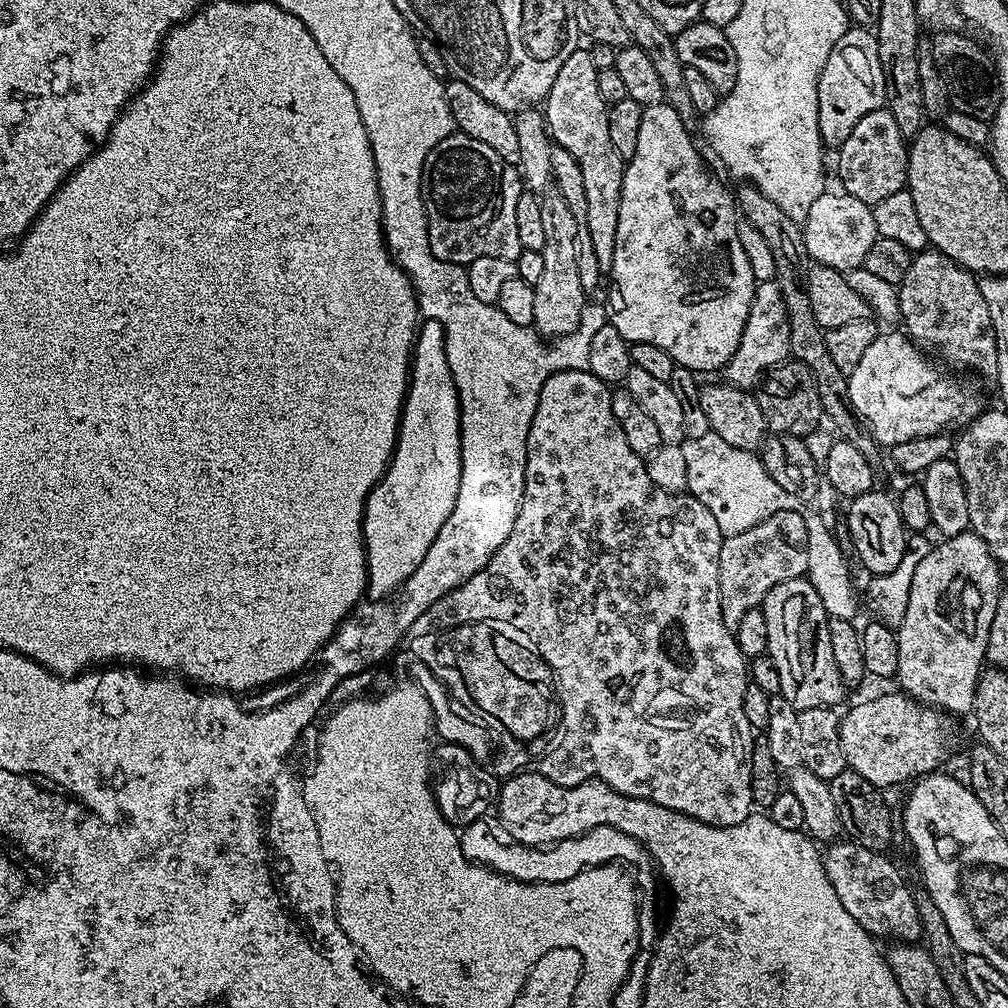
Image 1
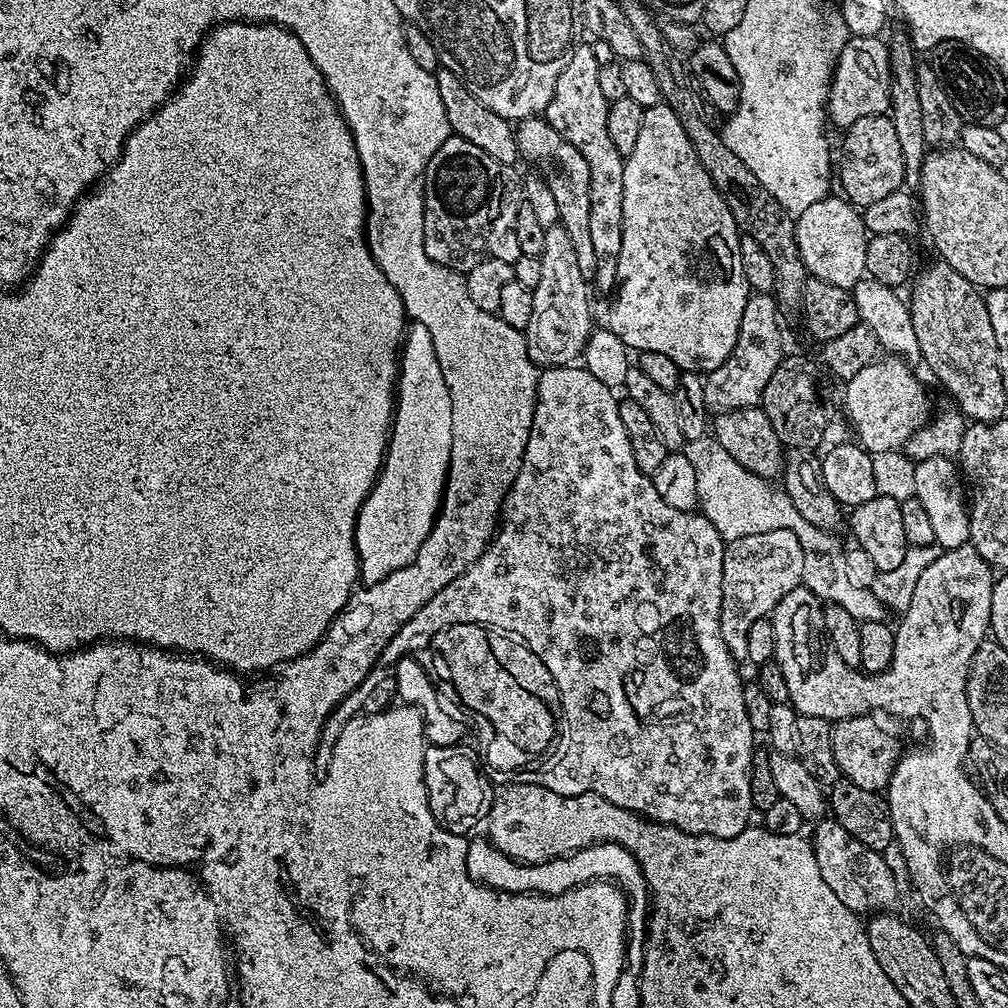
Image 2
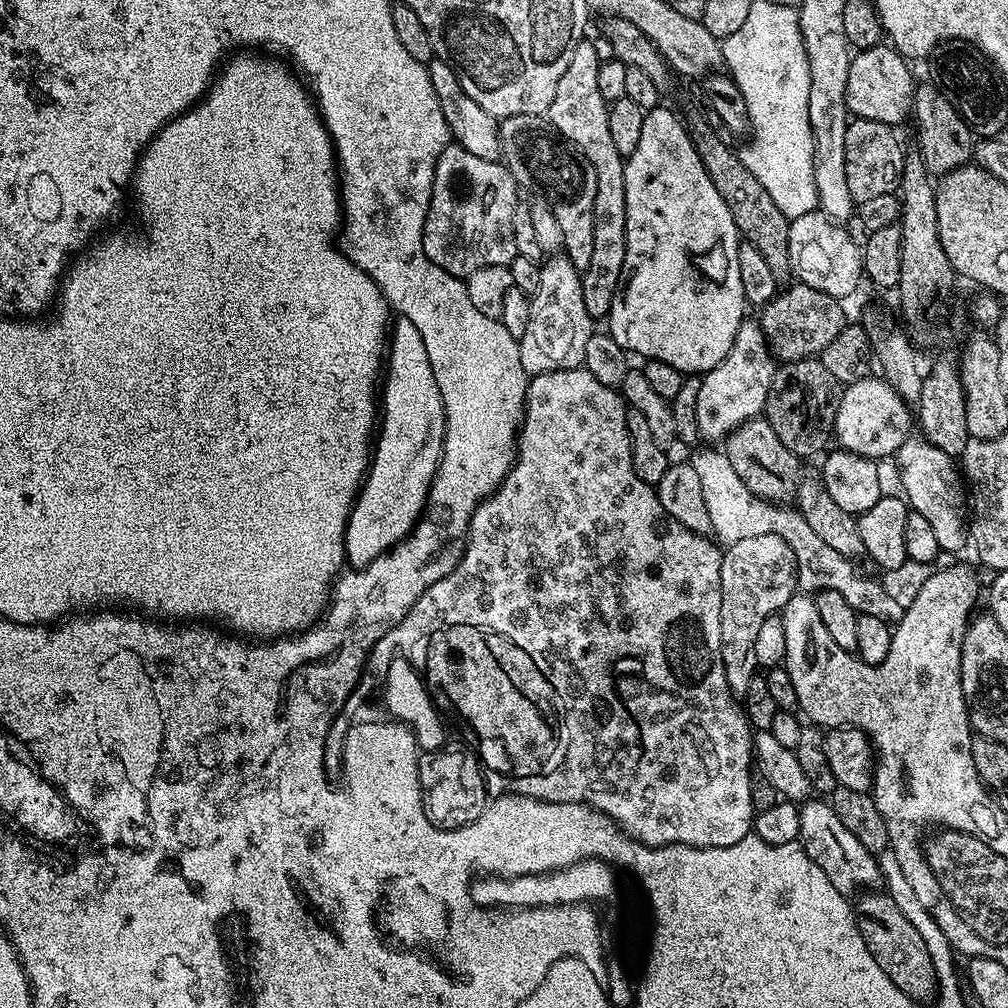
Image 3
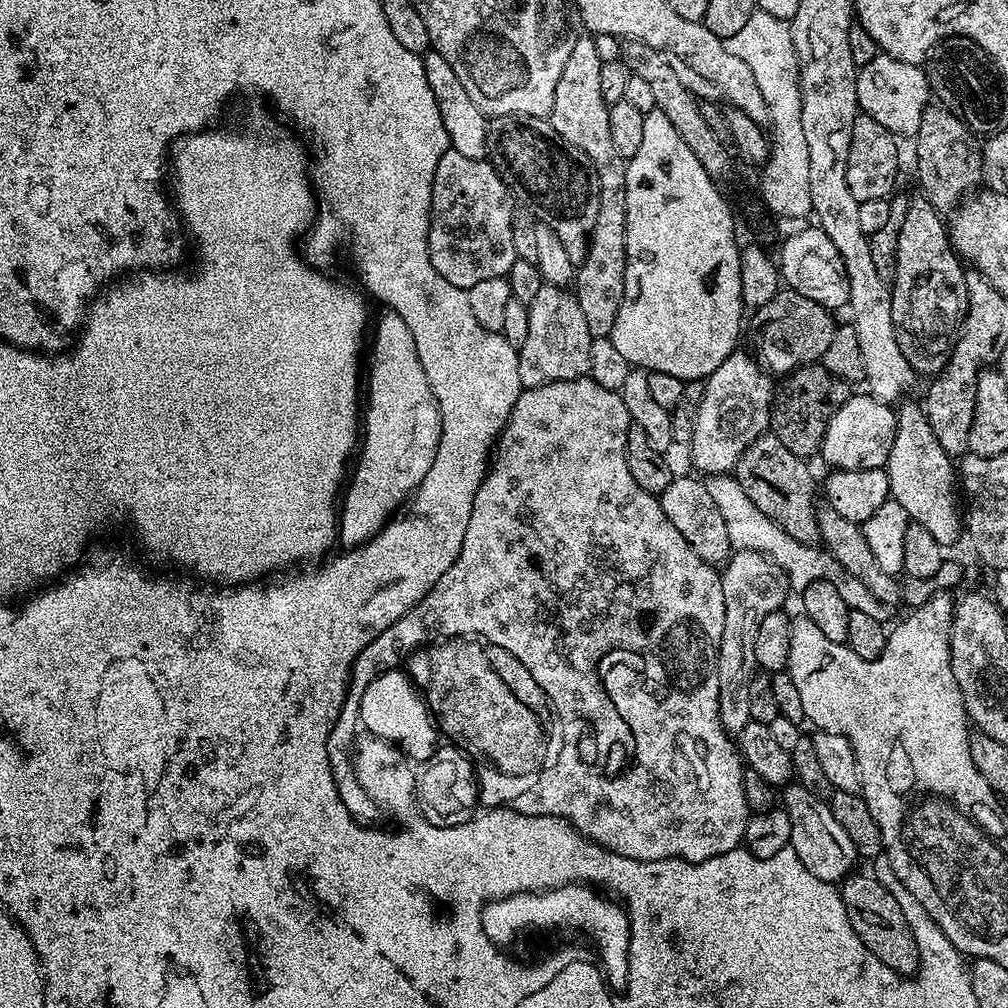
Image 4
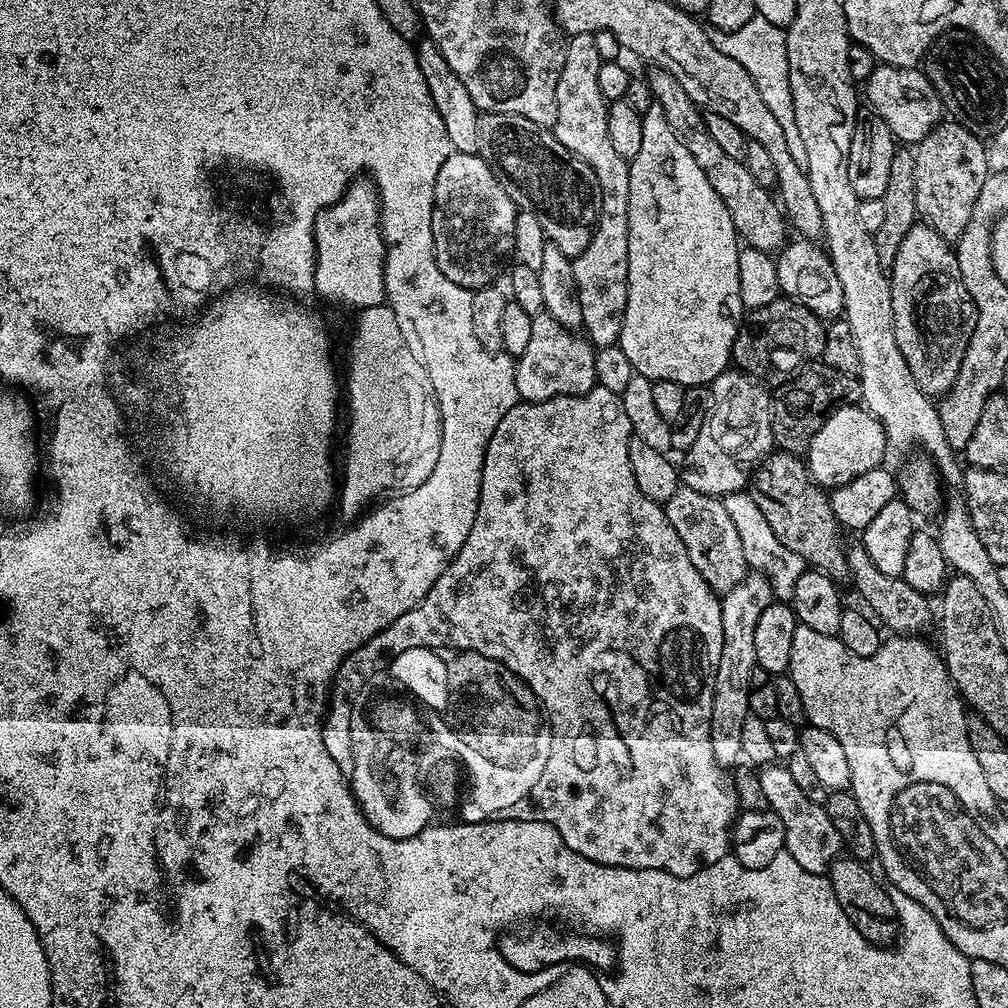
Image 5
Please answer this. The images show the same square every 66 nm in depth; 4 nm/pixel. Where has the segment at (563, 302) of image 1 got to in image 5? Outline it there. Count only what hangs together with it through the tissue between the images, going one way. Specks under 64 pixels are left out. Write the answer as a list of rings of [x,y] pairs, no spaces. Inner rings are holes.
[[[549,312],[532,317],[530,342],[516,360],[516,395],[524,402],[542,402],[558,396],[585,396],[597,387],[596,352],[583,335],[569,330]]]

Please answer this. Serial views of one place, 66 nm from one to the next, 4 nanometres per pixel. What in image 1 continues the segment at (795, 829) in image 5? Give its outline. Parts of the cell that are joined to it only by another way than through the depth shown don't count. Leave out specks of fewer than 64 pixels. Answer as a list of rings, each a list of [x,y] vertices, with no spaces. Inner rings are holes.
[[[848,838],[837,839],[829,843],[827,848],[823,857],[824,869],[830,878],[830,886],[834,886],[834,894],[838,894],[838,902],[846,906],[846,914],[850,914],[850,918],[854,918],[858,926],[865,928],[874,938],[896,936],[892,938],[899,938],[904,942],[916,942],[921,939],[922,931],[913,893],[904,881],[903,874],[887,860],[889,857],[885,853],[866,850],[866,846],[857,844]]]

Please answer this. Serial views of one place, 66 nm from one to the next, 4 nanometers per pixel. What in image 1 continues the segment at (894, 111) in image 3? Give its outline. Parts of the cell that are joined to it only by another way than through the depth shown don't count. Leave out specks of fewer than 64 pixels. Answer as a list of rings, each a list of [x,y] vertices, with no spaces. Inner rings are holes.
[[[852,26],[830,50],[826,66],[818,78],[818,126],[825,145],[839,146],[850,138],[850,130],[870,110],[885,107],[884,76],[882,62],[879,61],[878,42],[867,27]]]

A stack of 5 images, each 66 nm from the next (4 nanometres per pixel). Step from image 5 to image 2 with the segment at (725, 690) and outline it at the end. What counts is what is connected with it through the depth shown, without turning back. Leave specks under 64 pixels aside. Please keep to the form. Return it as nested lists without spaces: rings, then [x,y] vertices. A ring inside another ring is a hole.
[[[788,528],[750,534],[746,538],[731,541],[725,547],[720,633],[733,660],[747,661],[746,646],[750,643],[750,626],[754,626],[756,620],[771,617],[774,606],[778,606],[778,602],[782,602],[782,598],[790,594],[790,590],[801,587],[803,578],[802,542],[798,542],[798,538]]]

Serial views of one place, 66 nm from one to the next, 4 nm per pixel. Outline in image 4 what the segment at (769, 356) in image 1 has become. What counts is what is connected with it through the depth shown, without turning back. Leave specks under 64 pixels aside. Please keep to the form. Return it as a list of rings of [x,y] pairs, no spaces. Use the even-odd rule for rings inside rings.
[[[743,350],[731,352],[710,374],[707,380],[703,381],[704,393],[700,404],[696,408],[696,421],[694,422],[694,434],[690,451],[692,451],[692,464],[697,468],[695,471],[700,474],[728,474],[740,461],[740,455],[750,447],[760,436],[769,431],[772,422],[772,394],[774,391],[774,380],[771,375],[758,363],[755,355],[747,356]]]

